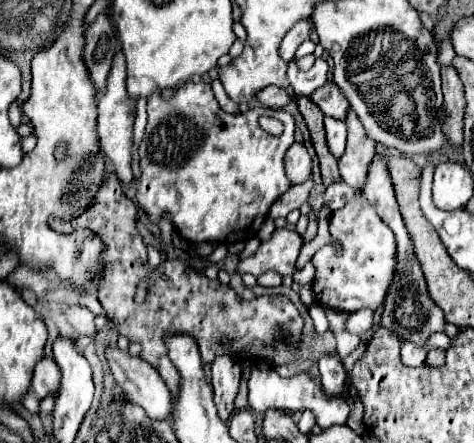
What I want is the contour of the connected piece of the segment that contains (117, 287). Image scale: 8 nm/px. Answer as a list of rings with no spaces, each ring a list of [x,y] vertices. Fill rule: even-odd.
[[[112,171],[104,173],[102,185],[84,213],[76,217],[56,217],[52,219],[52,227],[60,233],[88,229],[104,241],[102,271],[96,279],[98,301],[102,303],[108,321],[116,325],[118,333],[142,345],[140,357],[162,375],[172,395],[178,393],[178,371],[174,371],[174,365],[166,355],[164,335],[168,331],[192,335],[200,345],[202,363],[212,363],[214,357],[222,353],[234,355],[234,359],[242,357],[244,361],[266,359],[274,365],[292,361],[292,351],[300,345],[300,329],[304,323],[294,303],[282,295],[264,295],[254,297],[252,301],[238,301],[234,289],[200,275],[194,267],[182,261],[164,261],[158,271],[150,271],[146,245],[136,229],[136,205],[124,195],[122,185]],[[144,275],[150,275],[146,301],[134,303],[136,285]],[[278,325],[288,331],[286,337],[276,331]]]

